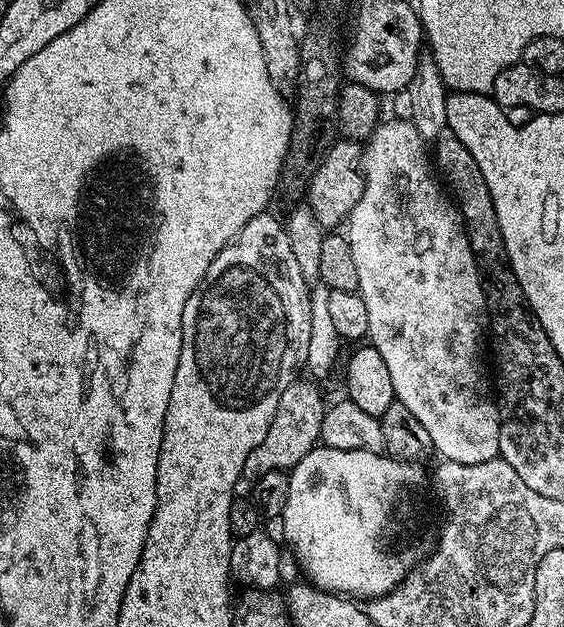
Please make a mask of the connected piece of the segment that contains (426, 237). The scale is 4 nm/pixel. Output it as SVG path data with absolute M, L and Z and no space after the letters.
M408 119L402 121L385 121L374 125L373 132L369 134L367 140L364 142L361 150L361 174L365 176L365 186L363 187L363 195L359 199L359 203L355 203L355 207L349 213L349 220L347 222L347 236L349 239L349 246L351 247L351 256L355 261L361 261L361 270L359 270L359 287L357 292L360 293L363 303L367 303L367 323L369 324L368 340L379 351L379 355L383 355L383 363L387 363L387 372L391 375L391 387L393 388L393 395L396 400L403 403L403 407L407 407L407 411L411 411L411 415L415 415L415 419L419 419L419 423L423 423L423 428L427 430L427 435L431 435L431 443L434 450L446 461L454 461L455 463L487 463L491 458L499 454L499 427L501 426L501 414L497 411L497 402L491 396L491 389L485 386L485 373L481 370L481 345L483 349L483 318L486 316L487 310L485 308L485 287L483 284L483 274L481 266L477 263L477 256L471 251L471 243L469 237L465 234L465 220L461 218L461 212L457 210L456 204L448 192L443 188L442 182L435 176L434 166L431 164L430 154L427 152L427 142L424 137L419 135L419 131L415 131L413 122Z

